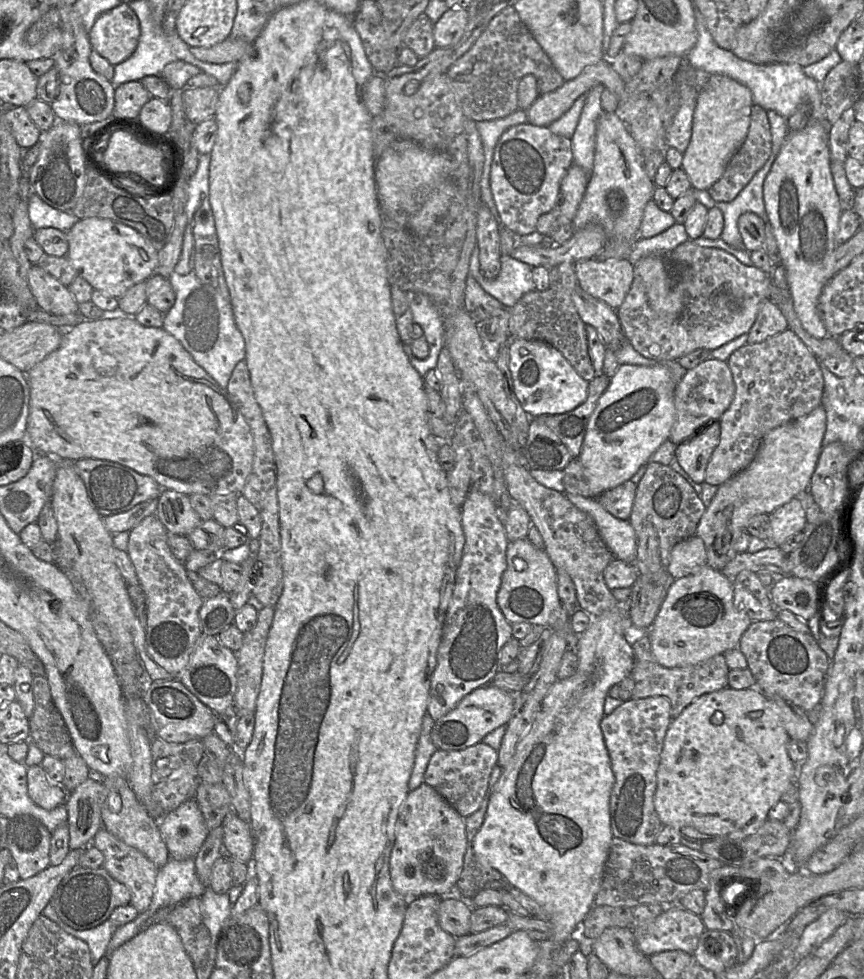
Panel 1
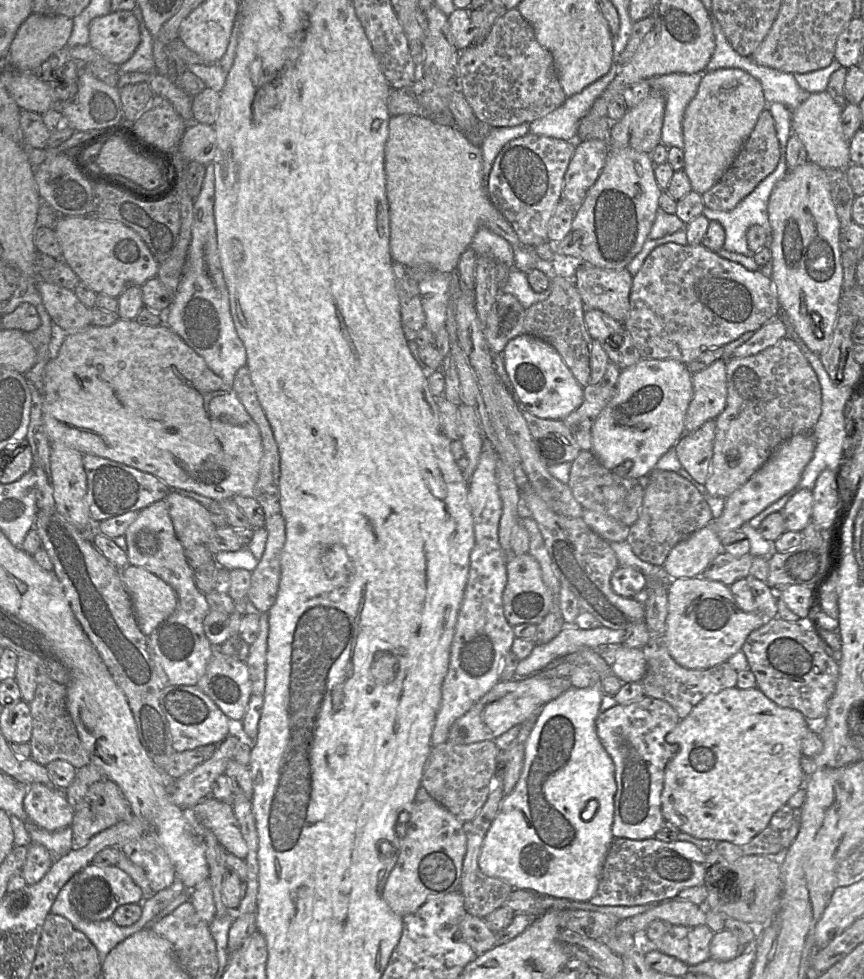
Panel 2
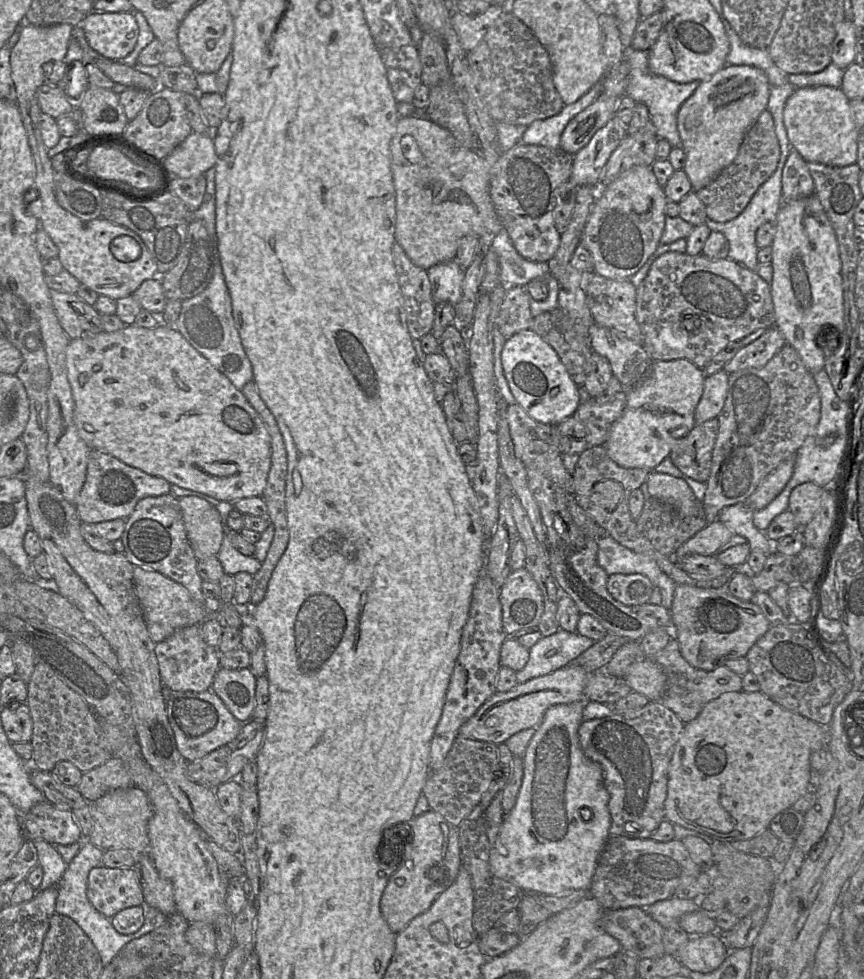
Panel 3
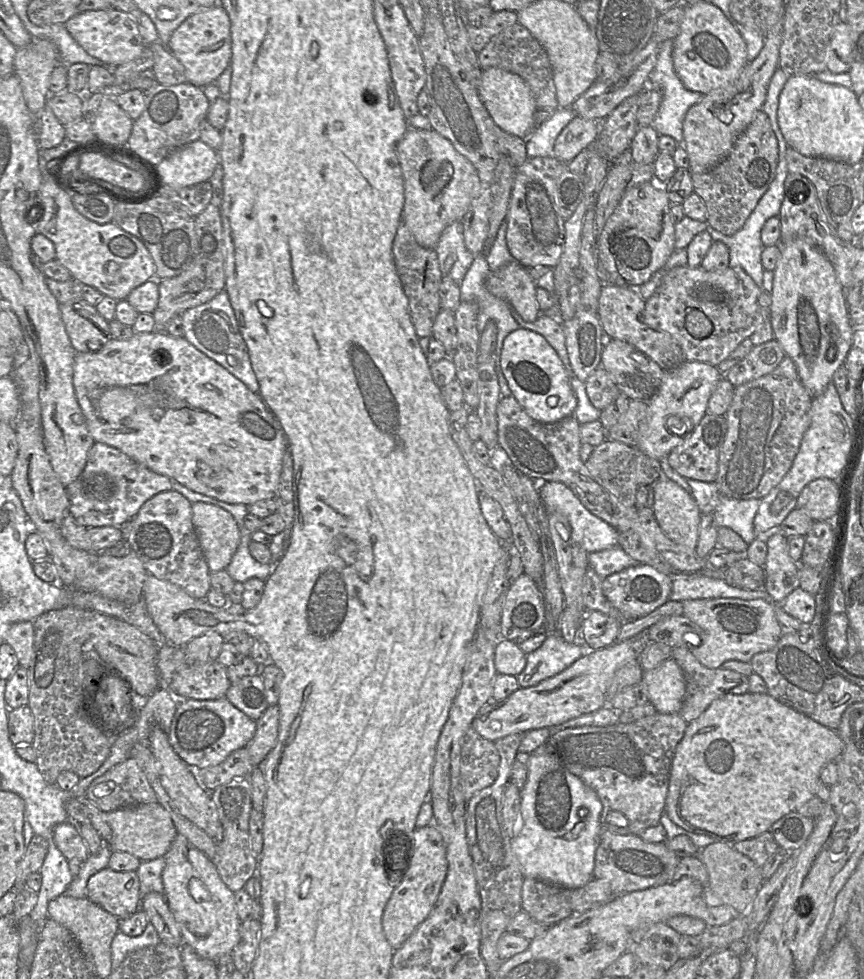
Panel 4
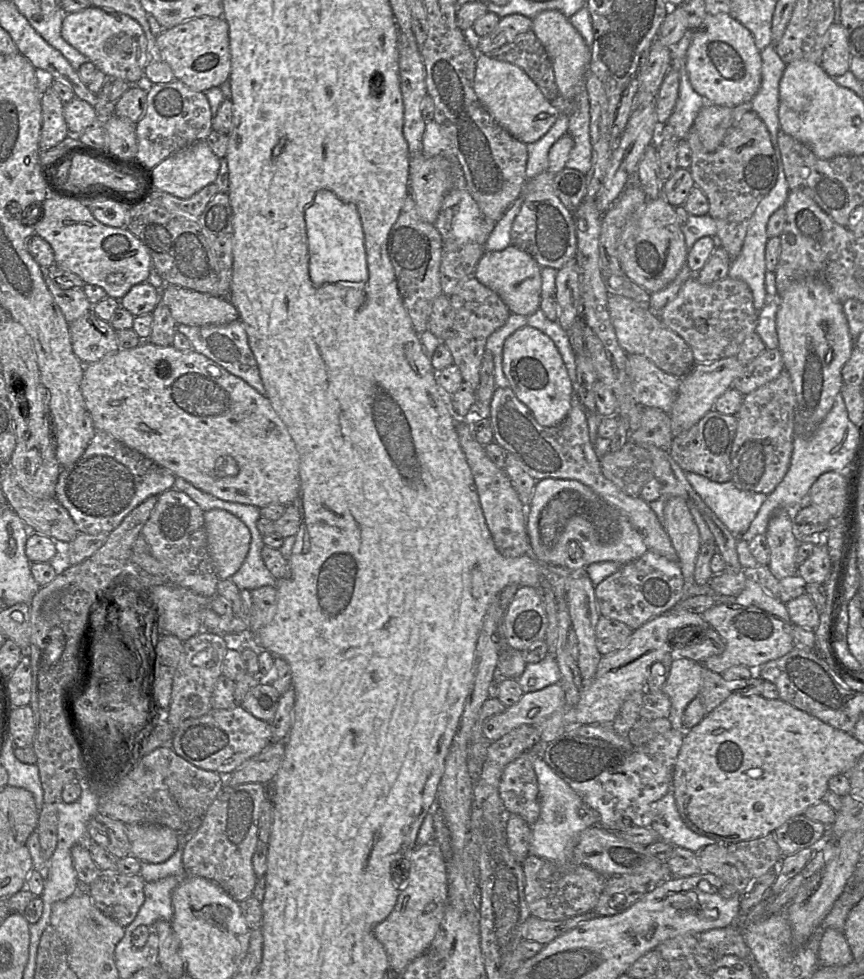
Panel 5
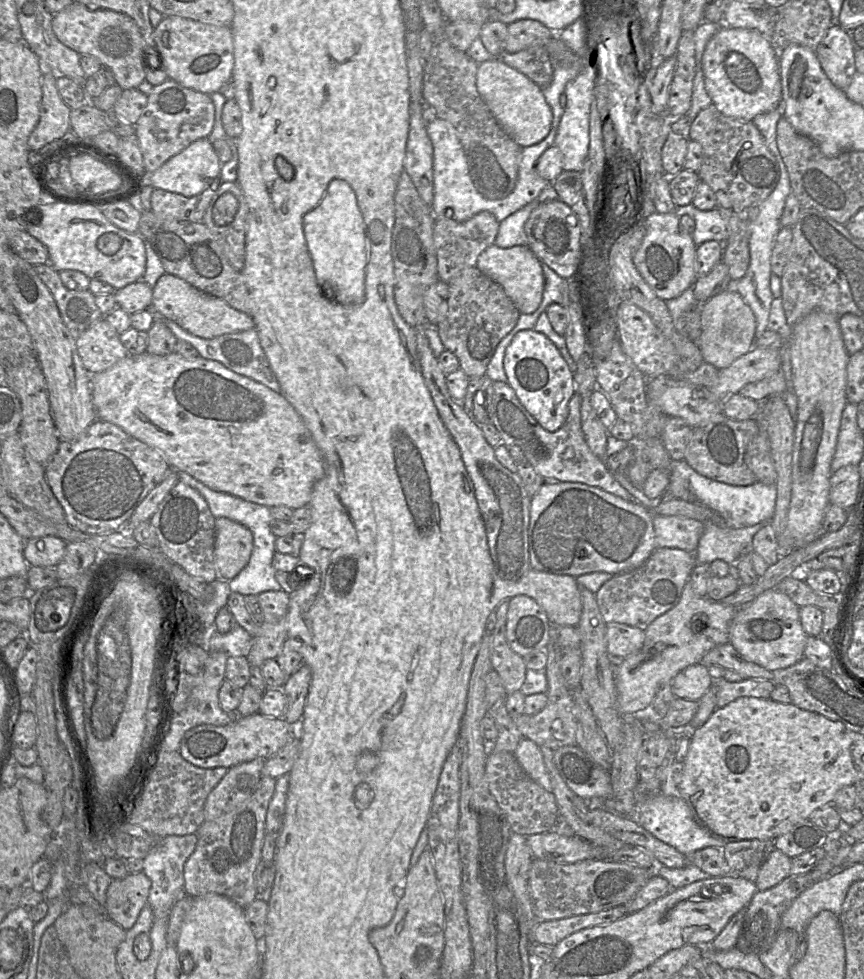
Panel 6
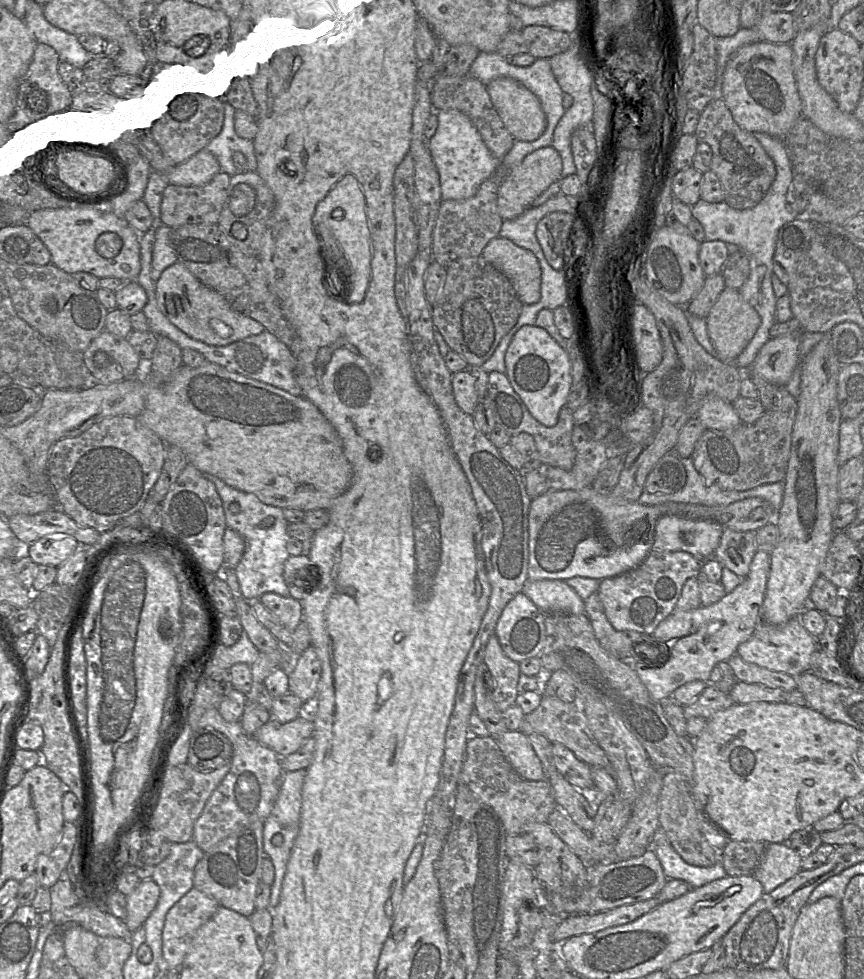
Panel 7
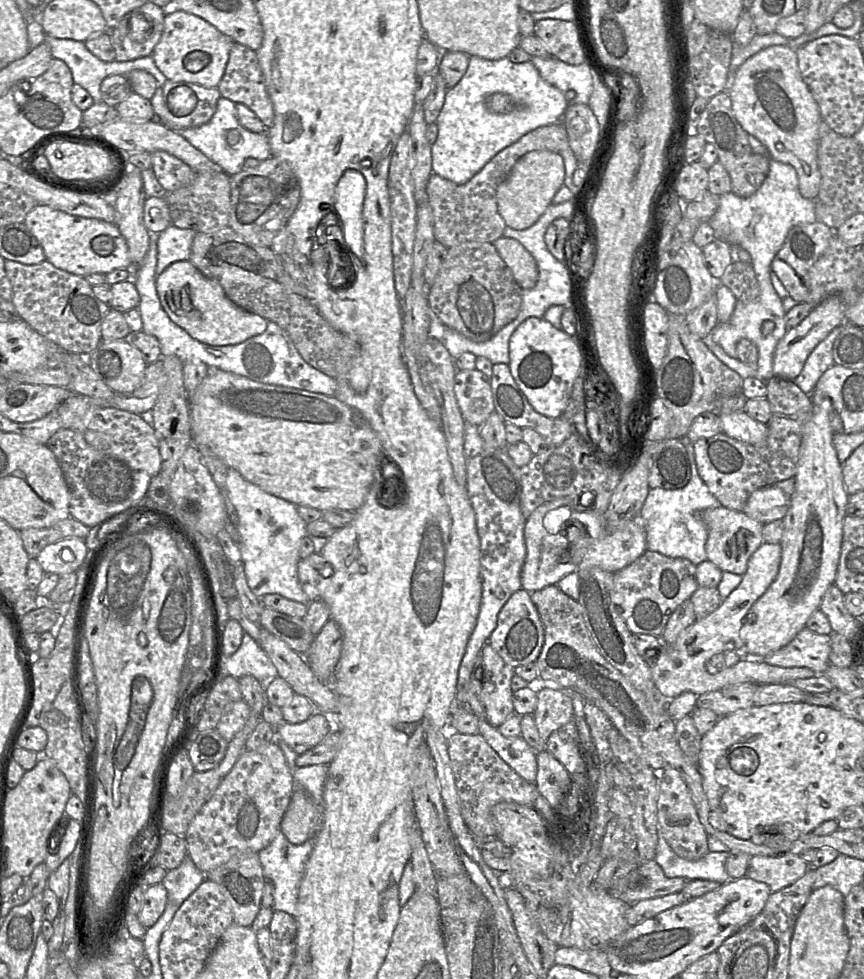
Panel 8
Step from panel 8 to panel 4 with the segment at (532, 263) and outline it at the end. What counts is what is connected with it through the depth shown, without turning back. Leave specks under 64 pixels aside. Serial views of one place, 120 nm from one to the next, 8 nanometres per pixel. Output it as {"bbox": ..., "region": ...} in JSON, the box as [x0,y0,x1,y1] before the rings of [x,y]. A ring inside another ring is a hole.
{"bbox":[486,260,541,322],"region":[[[516,260],[491,271],[486,288],[514,308],[524,321],[534,322],[538,318],[541,311],[536,299],[536,282]]]}

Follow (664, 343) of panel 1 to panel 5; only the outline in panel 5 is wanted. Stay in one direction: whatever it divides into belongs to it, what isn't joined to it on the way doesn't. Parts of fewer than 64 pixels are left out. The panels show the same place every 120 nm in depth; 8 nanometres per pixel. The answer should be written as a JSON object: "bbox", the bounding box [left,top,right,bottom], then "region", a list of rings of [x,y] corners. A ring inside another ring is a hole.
{"bbox":[658,276,759,363],"region":[[[692,276],[684,282],[677,295],[664,306],[658,317],[666,327],[688,344],[695,363],[708,363],[735,356],[744,339],[755,331],[759,312],[754,308],[751,290],[744,281],[726,277],[711,284],[701,284]]]}

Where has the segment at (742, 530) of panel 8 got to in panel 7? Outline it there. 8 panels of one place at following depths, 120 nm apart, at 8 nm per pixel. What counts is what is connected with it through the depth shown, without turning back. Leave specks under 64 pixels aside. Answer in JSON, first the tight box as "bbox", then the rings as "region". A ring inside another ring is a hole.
{"bbox":[714,528,756,579],"region":[[[725,528],[715,549],[714,559],[744,579],[756,551],[755,532]]]}

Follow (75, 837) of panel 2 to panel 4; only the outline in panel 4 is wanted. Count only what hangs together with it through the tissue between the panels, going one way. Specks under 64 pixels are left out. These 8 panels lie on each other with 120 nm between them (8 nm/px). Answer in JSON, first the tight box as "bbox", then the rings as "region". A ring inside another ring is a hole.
{"bbox":[106,802,178,861],"region":[[[158,802],[106,812],[106,821],[112,830],[112,837],[107,844],[111,851],[128,852],[140,861],[163,857],[178,835],[169,813]]]}

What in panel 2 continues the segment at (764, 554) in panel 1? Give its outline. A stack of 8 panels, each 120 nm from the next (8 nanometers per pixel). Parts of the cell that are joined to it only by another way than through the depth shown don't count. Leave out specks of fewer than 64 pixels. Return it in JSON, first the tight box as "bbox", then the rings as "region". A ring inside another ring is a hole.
{"bbox":[701,551,753,586],"region":[[[722,551],[701,576],[730,586],[739,579],[751,577],[750,568],[753,558],[750,553],[736,557]]]}

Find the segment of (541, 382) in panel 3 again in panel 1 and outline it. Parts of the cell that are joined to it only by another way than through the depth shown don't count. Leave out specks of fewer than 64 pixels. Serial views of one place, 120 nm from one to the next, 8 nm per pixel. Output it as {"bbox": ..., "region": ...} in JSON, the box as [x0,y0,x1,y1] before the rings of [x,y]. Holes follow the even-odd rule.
{"bbox":[508,340,589,417],"region":[[[511,340],[508,366],[515,394],[531,417],[572,411],[587,398],[589,382],[576,372],[560,351],[543,341]]]}

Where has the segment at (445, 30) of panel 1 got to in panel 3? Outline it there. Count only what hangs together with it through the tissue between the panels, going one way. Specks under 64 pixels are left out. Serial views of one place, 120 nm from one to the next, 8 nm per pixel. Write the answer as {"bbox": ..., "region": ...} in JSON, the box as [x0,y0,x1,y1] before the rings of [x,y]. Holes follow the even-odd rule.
{"bbox":[451,4,507,52],"region":[[[492,4],[479,15],[467,15],[457,10],[452,12],[451,24],[457,33],[462,48],[466,52],[474,49],[506,9],[507,6]]]}

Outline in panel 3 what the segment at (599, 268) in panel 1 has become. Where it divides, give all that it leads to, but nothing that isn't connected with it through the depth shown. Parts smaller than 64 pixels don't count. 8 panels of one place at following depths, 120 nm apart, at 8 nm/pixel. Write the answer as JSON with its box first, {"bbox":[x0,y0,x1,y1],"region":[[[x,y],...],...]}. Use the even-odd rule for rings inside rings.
{"bbox":[581,271,643,347],"region":[[[595,271],[585,273],[581,286],[586,294],[587,305],[596,324],[615,329],[643,347],[643,335],[636,320],[636,287],[628,280],[613,280]]]}

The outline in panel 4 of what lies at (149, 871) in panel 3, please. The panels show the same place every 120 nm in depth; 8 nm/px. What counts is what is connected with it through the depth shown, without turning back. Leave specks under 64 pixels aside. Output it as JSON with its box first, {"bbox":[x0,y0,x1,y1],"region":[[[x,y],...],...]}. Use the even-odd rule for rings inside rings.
{"bbox":[141,892,182,948],"region":[[[149,892],[141,902],[141,909],[146,913],[148,922],[156,929],[160,942],[181,948],[182,936],[168,906],[164,894]]]}

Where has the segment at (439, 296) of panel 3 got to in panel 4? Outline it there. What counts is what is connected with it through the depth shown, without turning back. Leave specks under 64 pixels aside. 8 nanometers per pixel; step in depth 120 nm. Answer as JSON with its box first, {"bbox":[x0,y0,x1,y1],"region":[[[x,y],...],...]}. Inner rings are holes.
{"bbox":[435,221,475,285],"region":[[[462,221],[453,222],[443,230],[435,250],[437,252],[442,277],[449,277],[456,284],[461,285],[475,257],[465,246]]]}

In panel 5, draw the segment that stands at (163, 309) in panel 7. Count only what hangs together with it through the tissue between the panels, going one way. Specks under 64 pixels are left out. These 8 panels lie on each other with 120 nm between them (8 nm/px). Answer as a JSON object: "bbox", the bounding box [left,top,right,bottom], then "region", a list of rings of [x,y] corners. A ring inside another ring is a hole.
{"bbox":[159,285,239,325],"region":[[[165,285],[160,291],[159,301],[169,308],[177,325],[226,325],[239,319],[229,299],[175,285]]]}

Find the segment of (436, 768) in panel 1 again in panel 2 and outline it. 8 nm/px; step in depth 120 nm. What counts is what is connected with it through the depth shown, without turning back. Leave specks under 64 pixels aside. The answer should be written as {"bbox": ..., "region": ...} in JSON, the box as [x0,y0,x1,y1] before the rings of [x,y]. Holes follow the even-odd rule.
{"bbox":[421,740,499,822],"region":[[[493,740],[471,744],[445,742],[433,746],[425,765],[421,785],[432,799],[461,822],[472,820],[487,800],[494,784],[499,749]]]}

